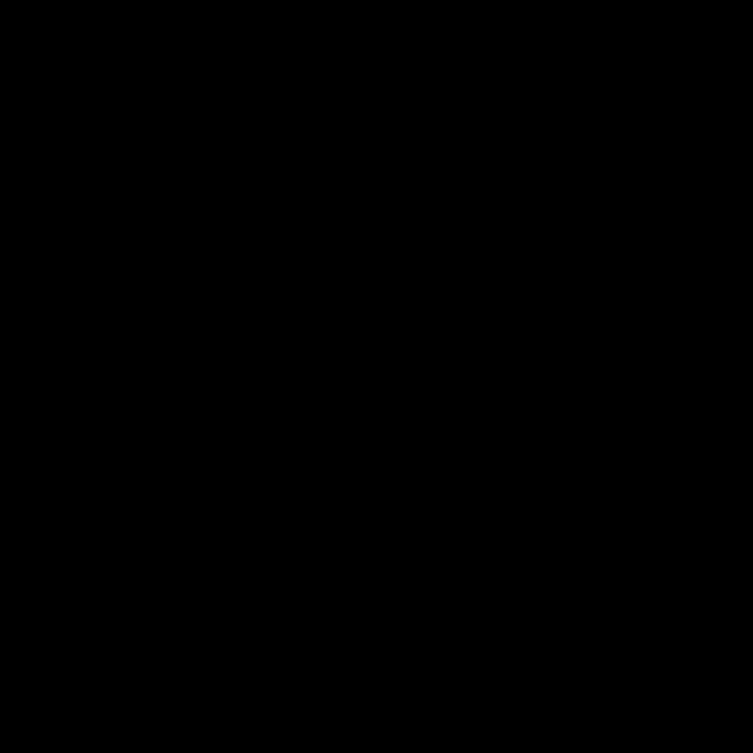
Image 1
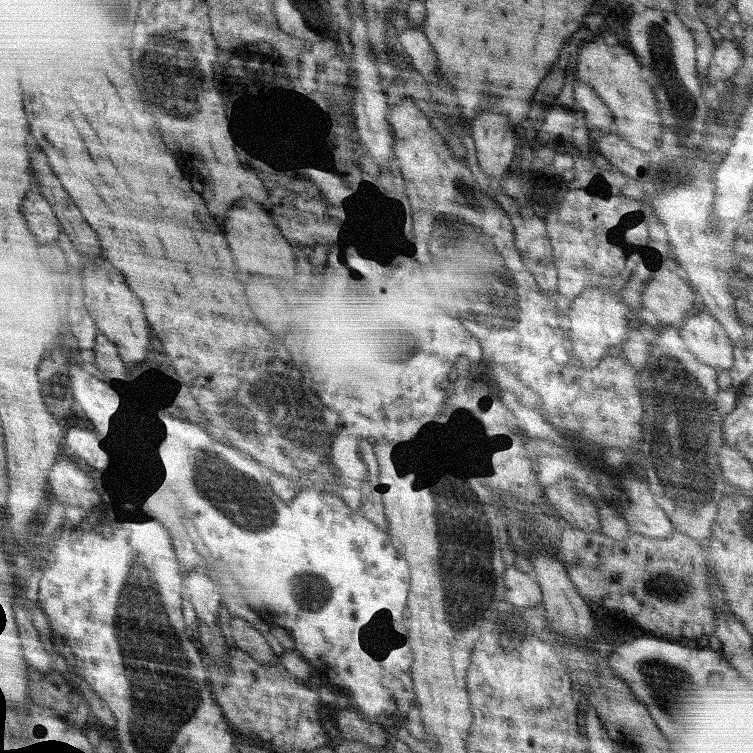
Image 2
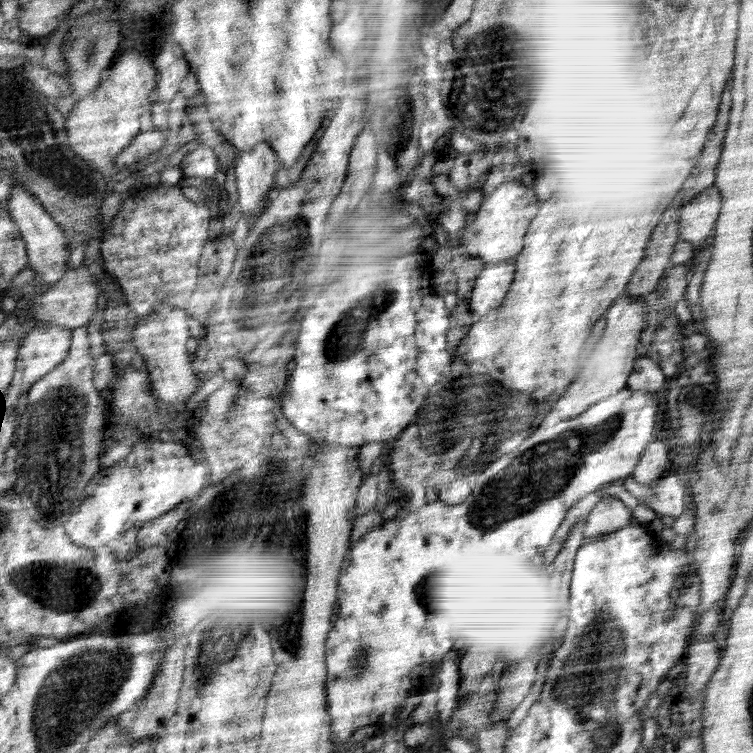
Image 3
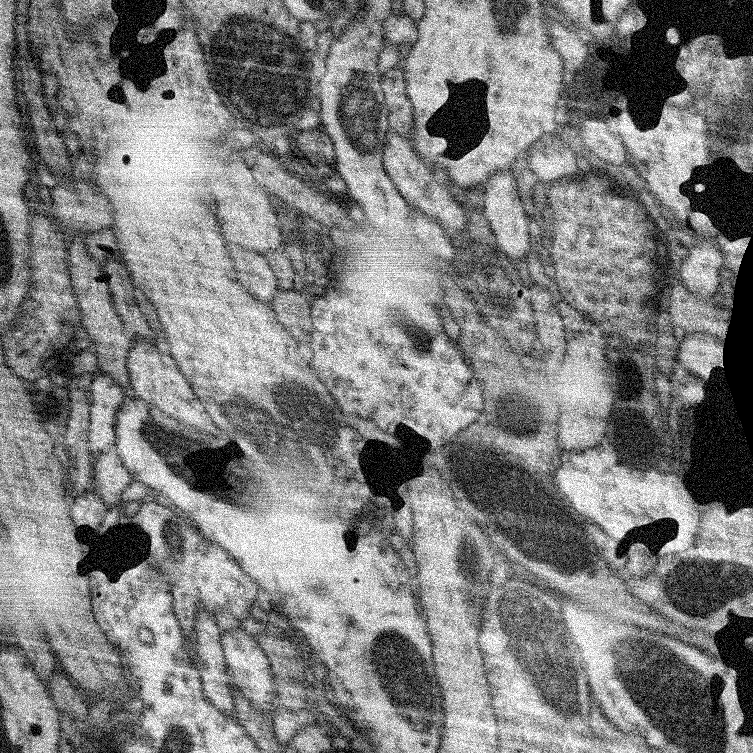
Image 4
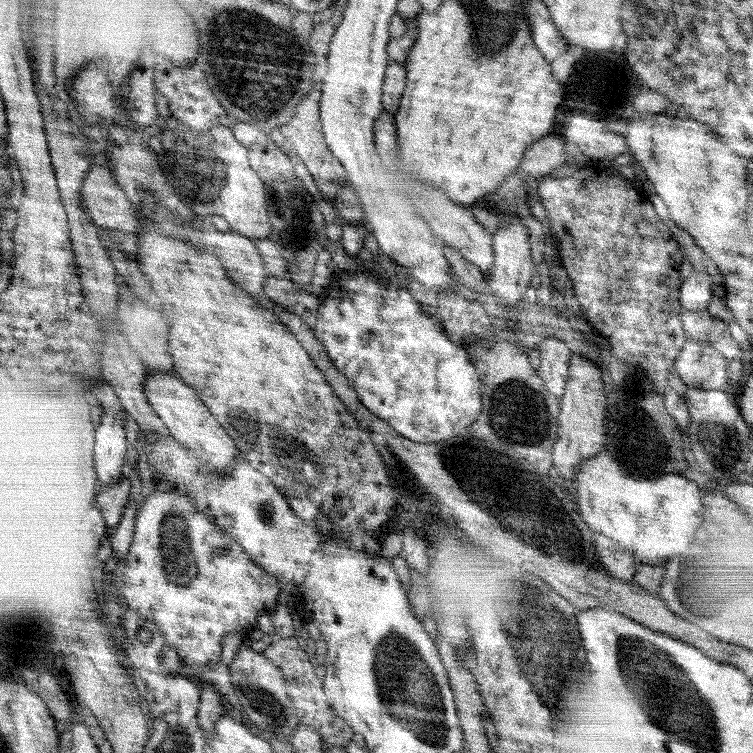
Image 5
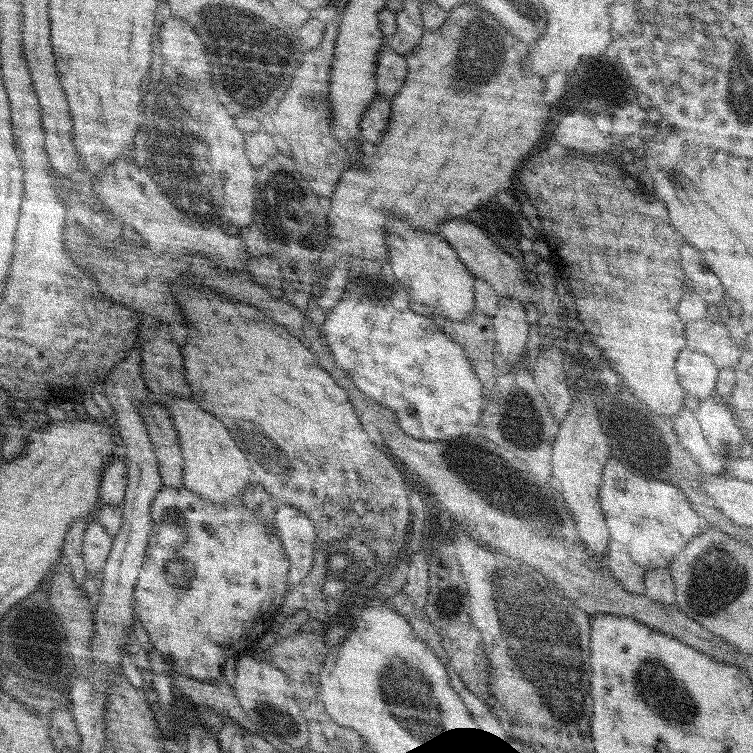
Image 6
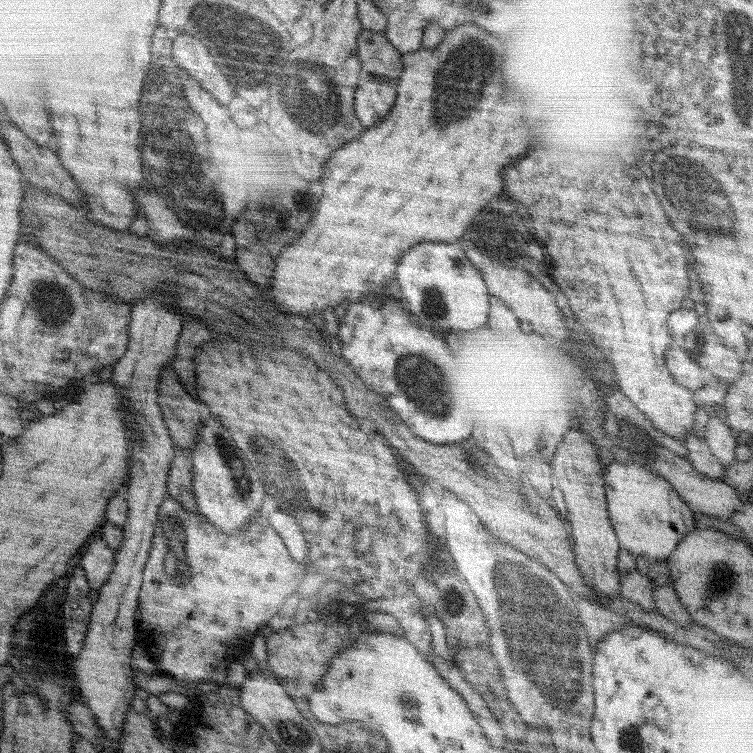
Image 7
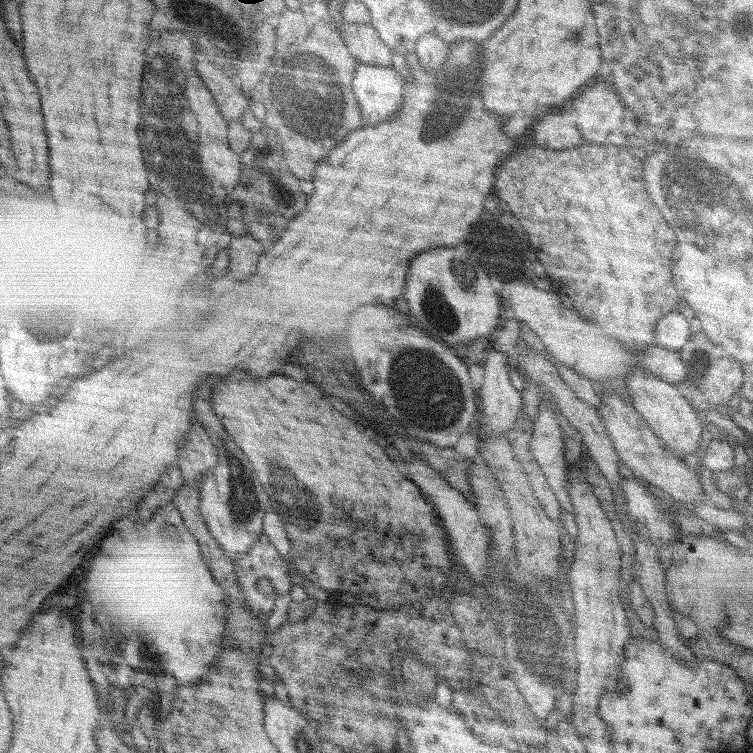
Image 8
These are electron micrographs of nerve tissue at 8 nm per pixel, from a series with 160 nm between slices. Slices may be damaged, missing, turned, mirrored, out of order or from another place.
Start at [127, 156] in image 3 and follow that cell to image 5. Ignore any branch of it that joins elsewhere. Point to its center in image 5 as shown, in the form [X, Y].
[592, 136]

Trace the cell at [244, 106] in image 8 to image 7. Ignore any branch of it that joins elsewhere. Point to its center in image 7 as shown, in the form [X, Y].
[189, 53]

